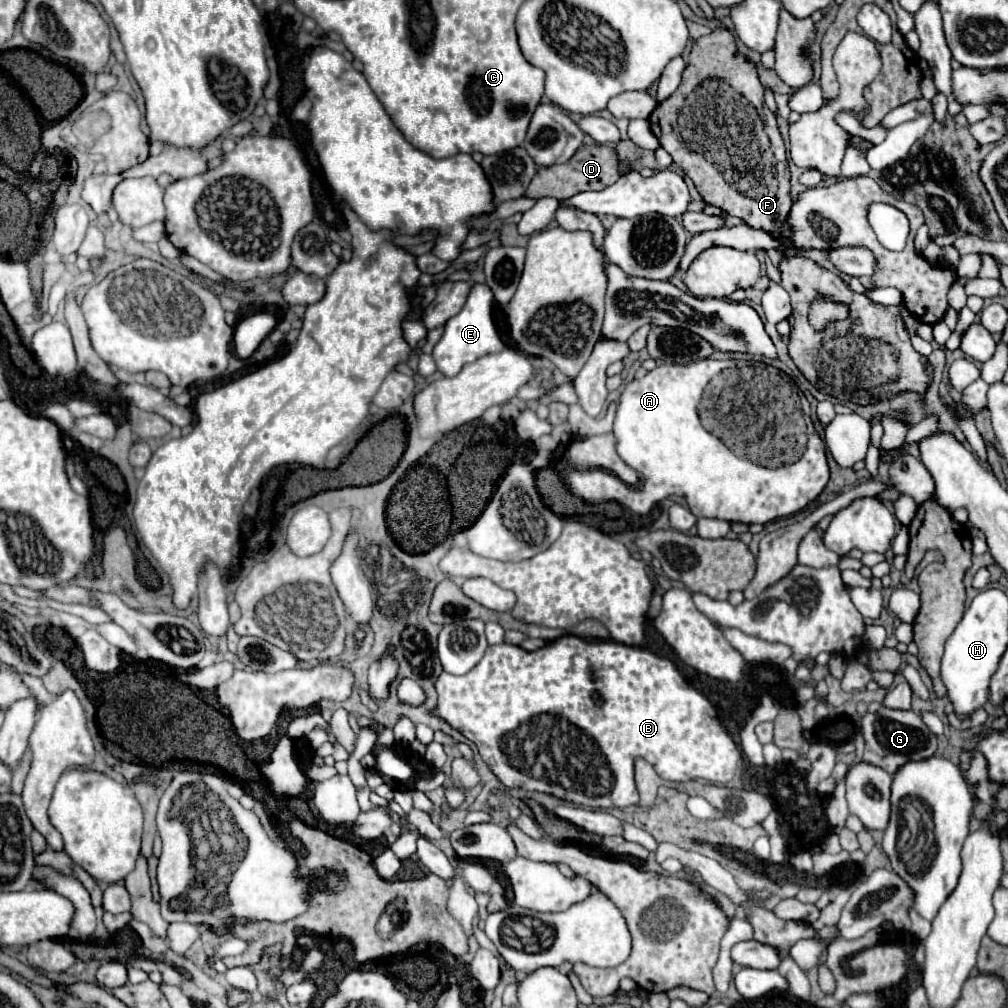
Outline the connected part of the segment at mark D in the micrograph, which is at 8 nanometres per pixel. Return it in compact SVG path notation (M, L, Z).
M581 144L569 162L539 168L533 182L529 184L527 196L533 200L545 198L545 196L553 196L553 198L561 200L561 198L569 198L581 190L603 190L605 186L613 184L619 178L621 178L621 170L619 170L619 156L617 156L615 148L611 148L607 144L603 144L603 146L601 144L587 144L587 146Z

